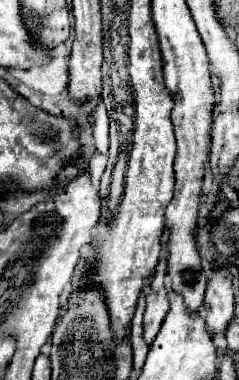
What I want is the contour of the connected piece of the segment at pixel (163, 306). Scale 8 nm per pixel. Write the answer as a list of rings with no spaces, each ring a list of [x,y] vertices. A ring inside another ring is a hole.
[[[160,258],[158,268],[154,270],[154,280],[150,284],[150,292],[146,296],[146,312],[144,312],[144,334],[142,338],[146,344],[152,344],[160,324],[168,312],[168,298],[166,298],[166,288],[164,288],[164,274],[166,274],[166,260]]]

